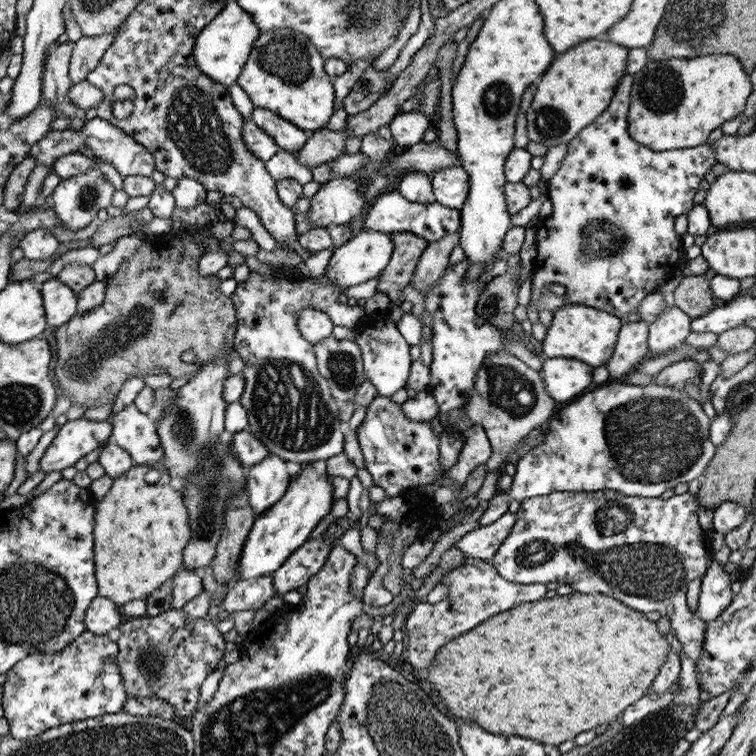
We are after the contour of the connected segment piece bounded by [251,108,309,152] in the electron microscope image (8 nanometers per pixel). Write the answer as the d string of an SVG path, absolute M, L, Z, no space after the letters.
M254 108L251 119L266 131L284 151L299 150L308 140L308 133L271 110Z

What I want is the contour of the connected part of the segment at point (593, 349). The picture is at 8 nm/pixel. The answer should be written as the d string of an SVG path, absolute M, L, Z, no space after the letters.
M567 303L553 312L552 324L547 328L547 334L541 342L542 352L548 358L574 358L593 368L605 365L613 355L623 323L624 320L604 310L578 303Z

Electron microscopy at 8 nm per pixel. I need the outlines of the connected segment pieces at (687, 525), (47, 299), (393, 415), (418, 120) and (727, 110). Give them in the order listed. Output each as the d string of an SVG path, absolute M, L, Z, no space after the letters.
M600 490L598 492L552 492L546 496L534 496L524 500L520 503L520 508L515 513L516 522L510 534L504 539L504 542L498 548L497 554L494 558L490 559L490 565L502 575L502 578L510 582L517 582L520 584L542 583L548 584L549 582L558 582L562 584L570 584L576 592L602 592L606 596L612 596L628 606L632 606L634 610L640 612L659 612L661 616L666 616L671 622L671 630L674 636L682 643L682 650L695 662L699 659L707 622L698 618L698 615L692 613L686 604L686 592L688 584L696 578L700 578L706 573L708 566L708 558L706 558L706 536L704 530L698 523L698 505L696 504L695 497L686 492L685 494L674 495L668 500L662 500L659 497L632 497L625 496L614 490Z
M57 278L45 281L41 286L48 325L56 328L68 324L77 312L77 292Z
M378 395L367 406L366 418L358 428L357 440L364 456L366 470L372 475L374 485L383 488L386 491L386 497L404 497L410 501L412 508L409 518L421 519L420 534L425 540L425 534L433 528L433 524L435 525L439 519L442 519L442 510L439 510L440 507L432 498L422 493L422 488L426 485L436 484L438 476L446 477L447 475L447 469L438 464L438 457L440 457L440 454L438 454L439 436L434 432L431 422L412 422L408 420L400 403L392 401L390 397Z
M420 111L398 112L389 122L393 141L405 148L422 141L429 126L430 119Z
M709 54L696 58L670 57L664 60L654 58L636 72L629 92L628 119L629 135L642 146L664 152L672 149L700 146L707 142L708 135L724 122L742 117L746 100L753 91L750 76L742 63L732 54Z

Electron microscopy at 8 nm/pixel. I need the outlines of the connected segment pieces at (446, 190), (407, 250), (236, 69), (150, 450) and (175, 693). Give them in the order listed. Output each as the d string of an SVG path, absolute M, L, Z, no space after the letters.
M460 164L433 172L431 181L436 201L458 210L464 206L469 193L469 176Z
M410 232L389 235L394 250L386 268L379 274L380 281L375 292L386 294L391 306L401 305L405 300L403 290L412 280L421 252L426 250L429 242Z
M227 2L224 12L206 25L198 36L194 55L199 68L204 74L210 76L210 79L217 80L226 88L234 85L242 73L242 68L259 32L254 19L237 2Z
M134 402L112 415L111 427L111 442L126 451L135 465L162 462L164 451L157 422L141 414Z
M168 609L153 617L125 619L119 626L120 636L118 663L129 697L164 699L175 708L174 719L188 719L196 710L198 692L210 672L218 669L218 662L225 654L226 641L214 622L208 616L192 619L182 609Z

